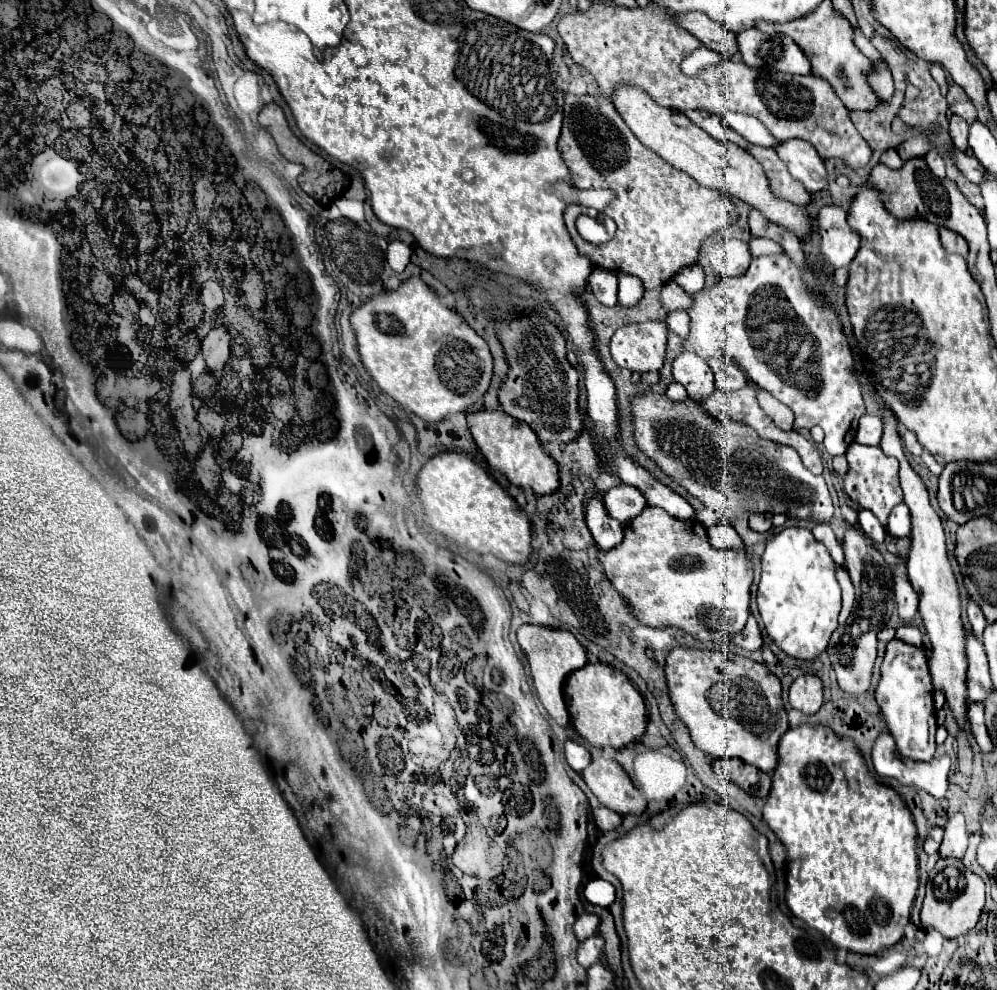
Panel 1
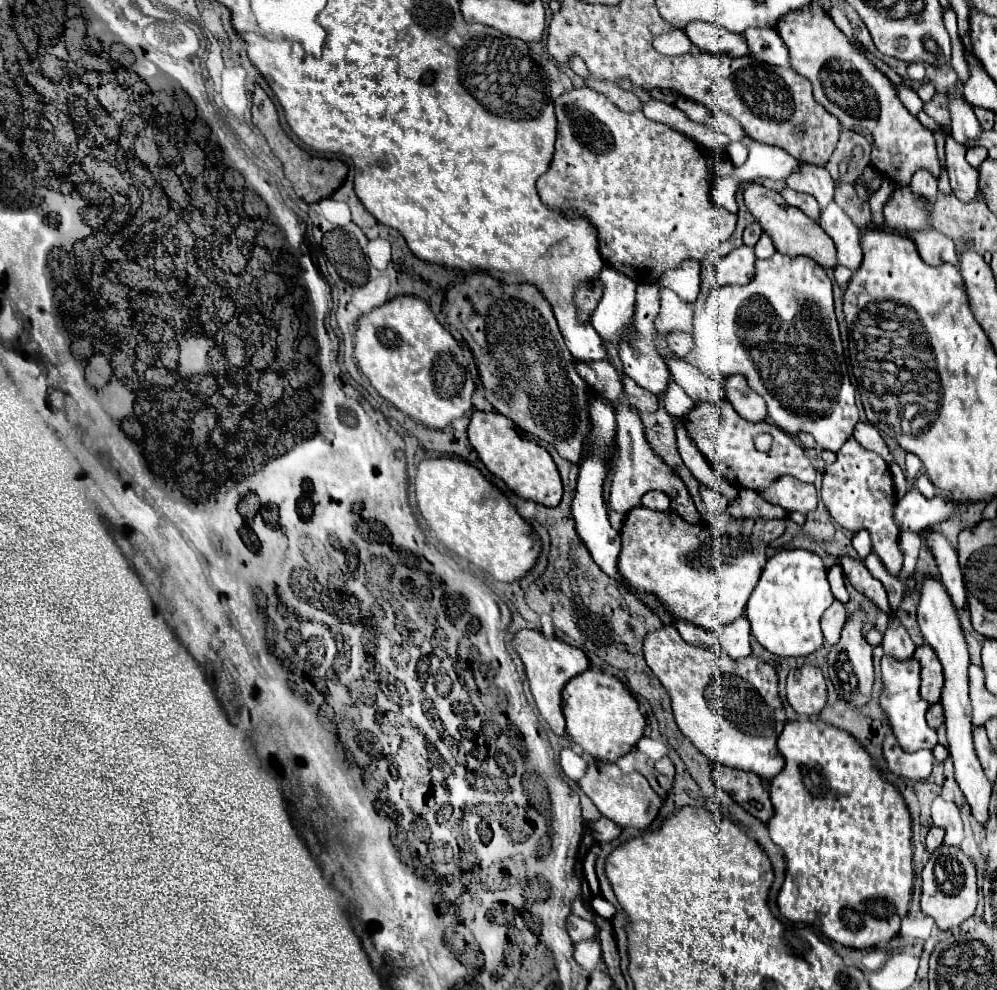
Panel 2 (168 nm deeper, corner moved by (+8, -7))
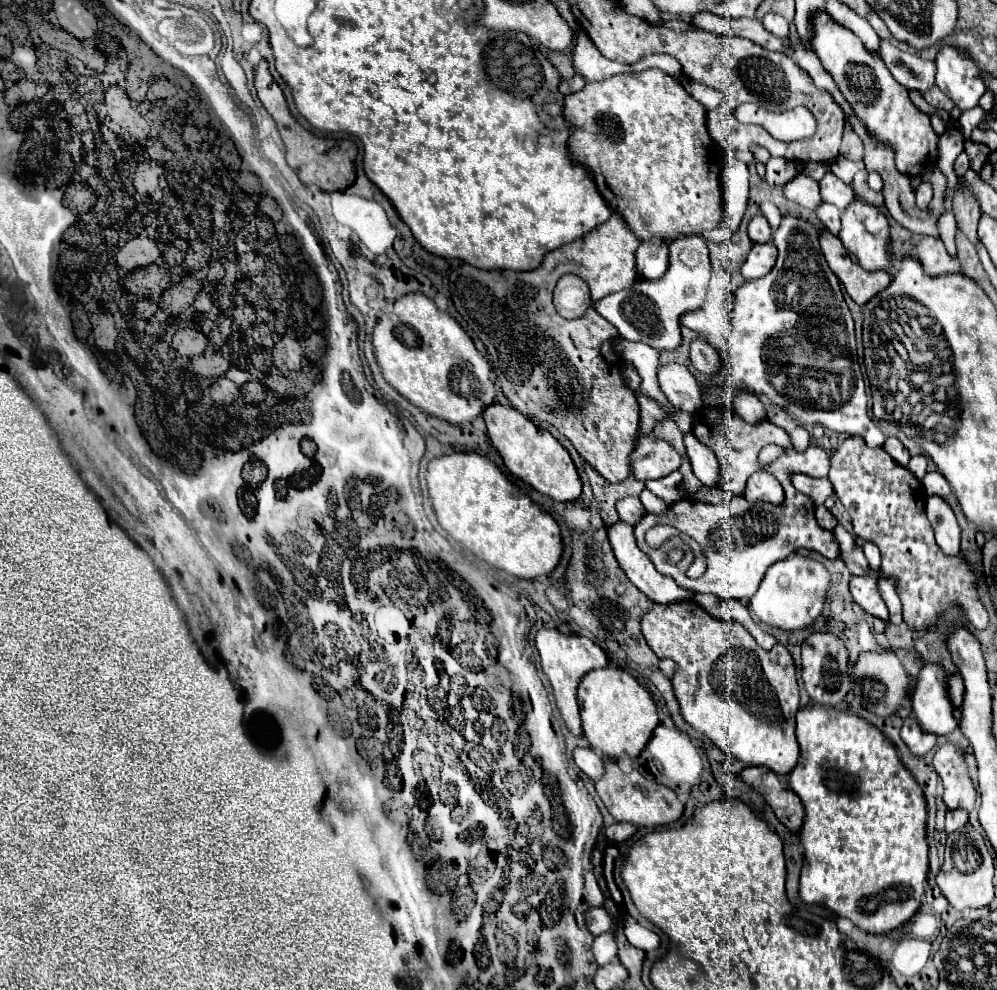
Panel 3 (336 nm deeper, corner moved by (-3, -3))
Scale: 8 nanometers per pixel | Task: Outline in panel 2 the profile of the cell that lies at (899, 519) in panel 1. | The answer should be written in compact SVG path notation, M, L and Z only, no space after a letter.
M917 488L905 492L905 496L895 506L895 522L901 532L921 532L925 528L933 528L943 520L953 516L957 502L947 492L927 500Z

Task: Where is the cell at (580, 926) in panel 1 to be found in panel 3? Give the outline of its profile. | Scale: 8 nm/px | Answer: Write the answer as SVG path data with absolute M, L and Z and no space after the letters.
M590 908L586 912L586 926L592 936L600 936L612 928L612 918L604 908Z

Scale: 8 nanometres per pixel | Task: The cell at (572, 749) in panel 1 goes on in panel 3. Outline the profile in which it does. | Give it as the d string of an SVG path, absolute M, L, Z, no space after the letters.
M574 748L574 762L576 766L590 778L590 780L600 780L604 776L604 764L602 764L602 758L598 752L594 752L592 748Z

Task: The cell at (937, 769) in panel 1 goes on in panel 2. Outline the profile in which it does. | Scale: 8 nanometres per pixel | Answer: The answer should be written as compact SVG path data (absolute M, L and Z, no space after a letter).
M887 734L883 742L883 754L887 760L889 770L905 780L927 780L933 766L933 754L931 750L917 750L917 752L905 752L893 734Z

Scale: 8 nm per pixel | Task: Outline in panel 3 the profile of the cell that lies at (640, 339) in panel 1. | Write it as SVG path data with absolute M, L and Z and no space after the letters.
M664 364L658 368L658 386L666 394L668 402L684 412L696 412L702 406L700 386L686 366Z

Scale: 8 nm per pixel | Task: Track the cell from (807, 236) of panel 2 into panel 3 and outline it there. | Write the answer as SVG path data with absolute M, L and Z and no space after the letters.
M820 230L818 232L820 238L820 250L828 262L828 266L832 268L832 272L842 280L848 296L856 302L856 304L866 304L872 296L876 296L876 292L880 292L890 280L891 275L884 270L874 270L868 272L864 268L860 268L860 264L854 264L844 248L844 244L838 240L838 236L830 234L828 230Z

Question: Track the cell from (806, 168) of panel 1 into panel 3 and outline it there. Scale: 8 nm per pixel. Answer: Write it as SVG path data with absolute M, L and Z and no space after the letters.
M830 170L820 180L820 194L822 194L824 202L830 202L830 204L838 206L840 210L844 210L854 200L852 188L848 184L844 184L840 178L836 178Z

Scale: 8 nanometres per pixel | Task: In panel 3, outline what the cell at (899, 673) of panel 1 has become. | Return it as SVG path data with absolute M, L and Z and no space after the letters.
M924 664L912 690L912 712L924 732L946 736L958 728L946 694L946 672L938 664Z

